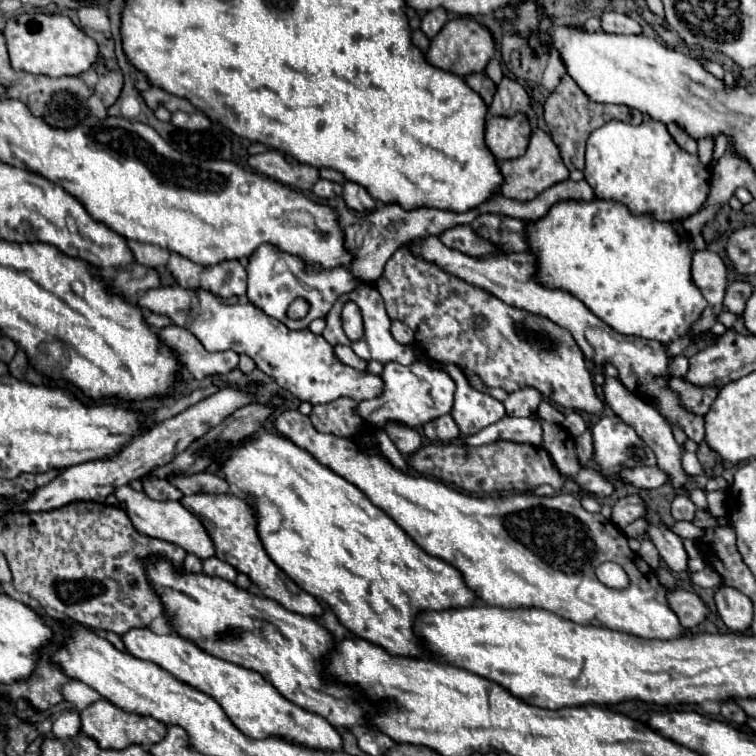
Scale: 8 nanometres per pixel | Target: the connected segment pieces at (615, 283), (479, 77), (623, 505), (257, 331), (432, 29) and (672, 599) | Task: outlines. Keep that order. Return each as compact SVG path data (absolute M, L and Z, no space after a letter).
M594 199L594 203L558 203L544 219L530 223L530 251L538 257L536 279L546 287L558 287L578 297L596 317L622 335L636 335L670 343L684 335L708 305L690 279L692 251L686 237L678 235L672 223L634 217L622 203Z
M474 73L474 75L468 75L466 77L466 83L484 99L486 105L492 103L492 95L496 91L496 85L484 75L484 73Z
M626 495L622 499L616 501L616 505L612 507L612 523L620 529L624 529L628 523L632 523L634 519L642 517L648 509L648 501L640 495Z
M178 285L148 289L138 299L138 307L170 317L174 325L188 329L204 345L206 351L232 349L236 353L246 353L248 357L254 359L258 369L276 379L276 383L282 389L290 391L300 401L308 401L312 405L328 403L336 397L350 397L354 401L362 401L378 397L382 393L380 375L366 375L364 371L356 371L352 367L342 365L334 357L332 345L326 343L322 335L314 335L308 329L292 331L252 303L224 305L210 291L194 289L194 293L196 293L194 305L190 305L184 323L178 323Z
M434 9L434 11L430 11L430 13L426 13L426 15L422 17L420 29L422 29L422 33L424 33L428 39L432 39L432 37L442 29L442 25L444 25L446 21L448 21L446 11L444 11L444 9Z
M676 589L676 591L670 591L666 595L668 599L668 605L670 609L678 615L680 619L680 625L690 631L694 625L698 625L700 621L704 621L708 609L706 605L702 603L702 599L694 593L688 593L688 591L682 591L682 589Z

